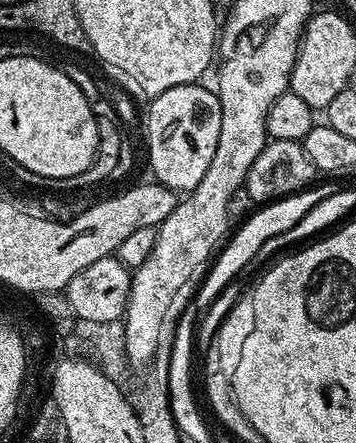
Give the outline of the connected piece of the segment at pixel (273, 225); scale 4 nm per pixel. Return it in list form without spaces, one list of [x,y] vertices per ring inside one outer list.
[[[319,181],[317,184],[301,189],[297,193],[259,205],[239,225],[243,226],[235,234],[233,231],[229,235],[228,241],[217,251],[216,257],[209,263],[208,269],[205,271],[205,274],[207,273],[206,279],[203,280],[202,287],[199,288],[198,295],[194,298],[195,308],[193,307],[193,309],[195,311],[205,312],[212,304],[212,300],[216,300],[220,291],[231,285],[238,273],[241,275],[245,271],[248,260],[252,260],[252,256],[256,256],[256,252],[260,252],[264,240],[272,240],[272,236],[280,236],[280,232],[288,232],[288,228],[292,228],[292,224],[296,224],[296,220],[304,220],[304,216],[308,216],[308,212],[312,212],[312,208],[316,208],[316,204],[320,204],[320,200],[328,200],[328,196],[332,196],[340,188],[339,183],[334,183],[337,181],[322,181],[326,182],[320,183],[321,181]]]

